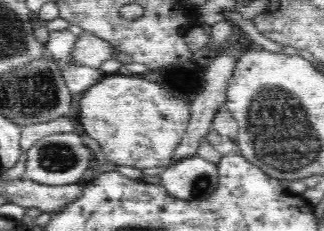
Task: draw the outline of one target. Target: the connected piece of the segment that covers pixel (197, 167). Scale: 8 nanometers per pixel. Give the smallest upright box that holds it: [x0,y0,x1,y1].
[161,155,218,201]

